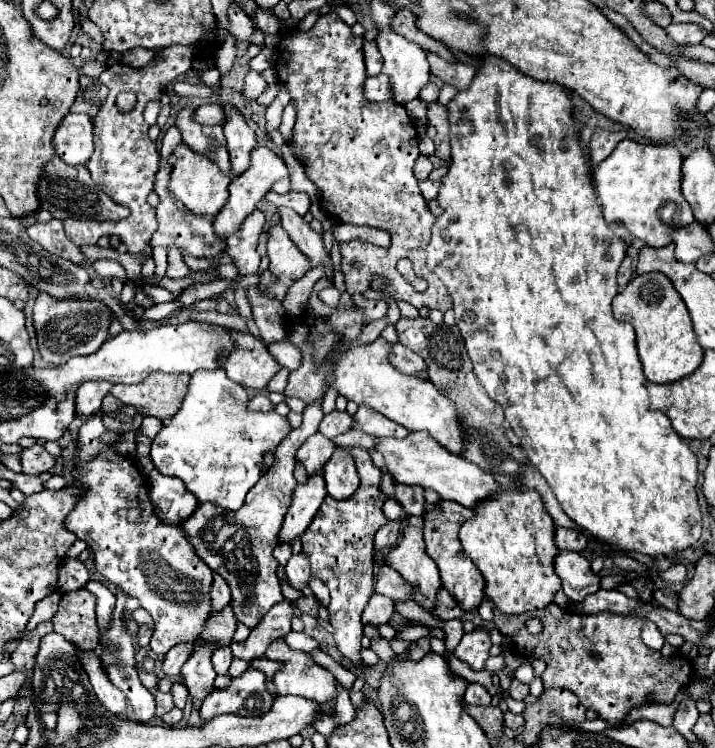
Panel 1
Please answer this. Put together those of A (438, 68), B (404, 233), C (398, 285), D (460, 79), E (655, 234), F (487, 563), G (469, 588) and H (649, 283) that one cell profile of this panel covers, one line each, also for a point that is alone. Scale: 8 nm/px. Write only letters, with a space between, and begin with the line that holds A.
A D
B C
E
F
G
H

